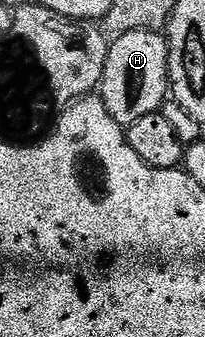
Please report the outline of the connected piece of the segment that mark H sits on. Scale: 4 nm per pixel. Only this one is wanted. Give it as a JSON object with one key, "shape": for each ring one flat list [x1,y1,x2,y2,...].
{"shape":[[129,31,110,43,104,65,100,94,112,117,123,129,159,110,171,94,170,45,165,34,156,31]]}

